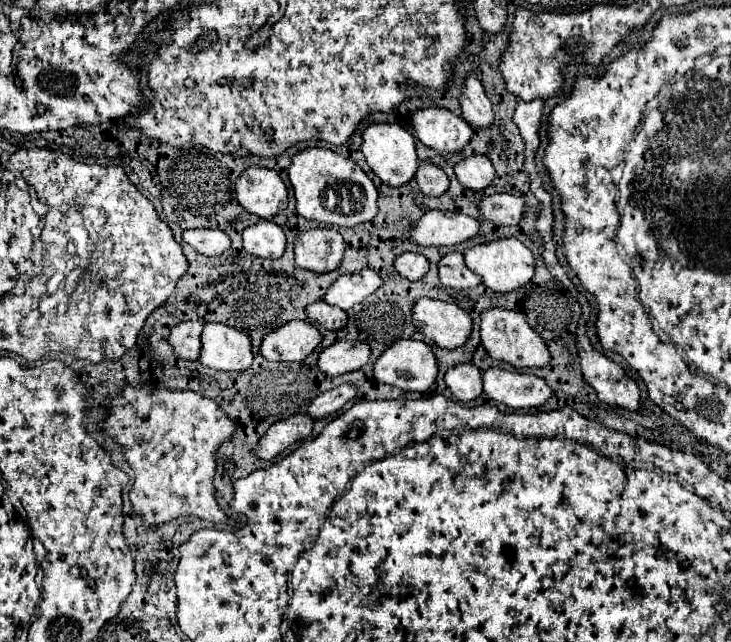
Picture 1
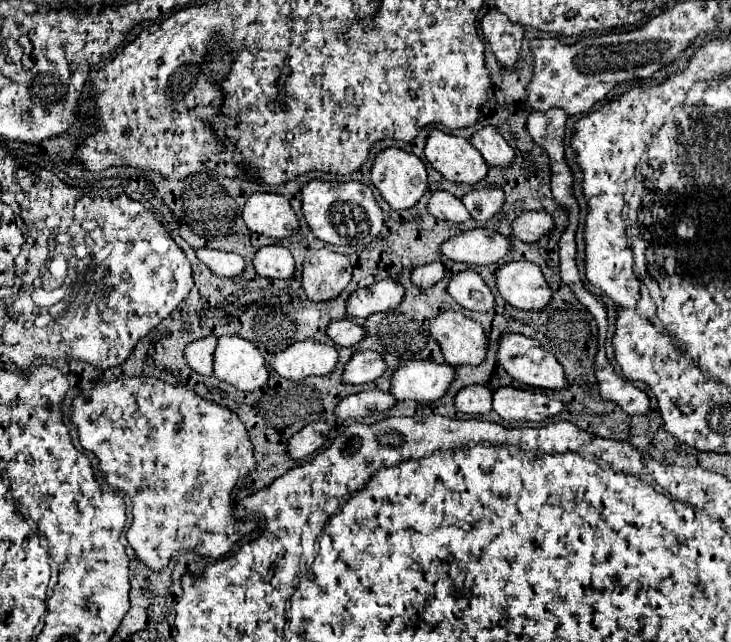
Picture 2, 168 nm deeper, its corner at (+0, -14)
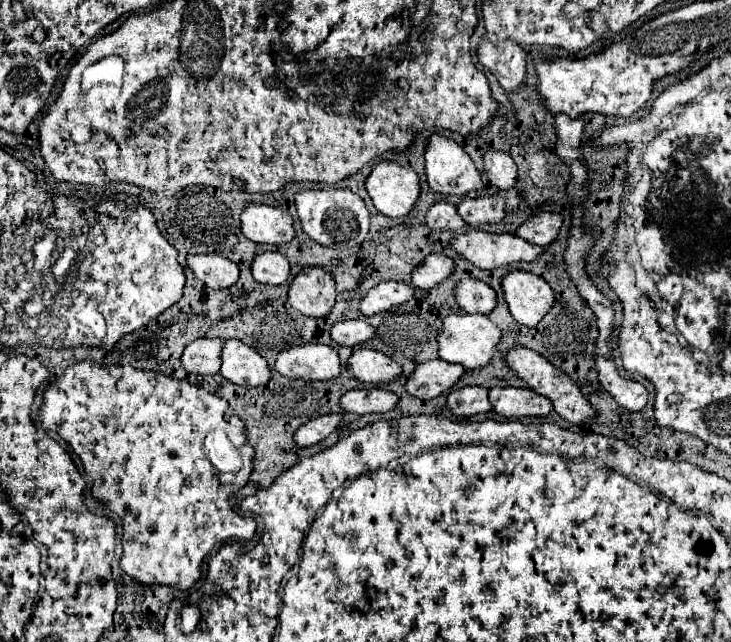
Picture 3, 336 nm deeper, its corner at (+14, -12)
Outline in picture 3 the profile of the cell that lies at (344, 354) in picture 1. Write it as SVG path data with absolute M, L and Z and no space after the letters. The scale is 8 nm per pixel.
M357 348L347 360L347 372L369 384L383 384L401 374L401 368L391 362L385 354L371 348Z

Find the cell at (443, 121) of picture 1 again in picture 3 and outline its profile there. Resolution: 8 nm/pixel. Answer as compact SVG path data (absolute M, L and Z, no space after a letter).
M433 134L427 140L425 172L433 192L467 194L485 186L469 154L455 140L439 134Z

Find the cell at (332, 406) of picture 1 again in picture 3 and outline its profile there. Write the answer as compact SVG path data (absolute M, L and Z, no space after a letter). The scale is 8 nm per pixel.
M373 388L373 390L349 390L341 398L341 408L349 414L371 414L371 412L389 412L397 404L397 394Z

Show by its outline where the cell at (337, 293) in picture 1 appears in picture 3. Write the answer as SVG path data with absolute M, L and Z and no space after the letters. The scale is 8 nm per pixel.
M381 282L373 286L361 300L359 300L359 312L369 316L369 314L379 314L389 310L391 306L403 304L413 298L413 288L403 284L403 282Z

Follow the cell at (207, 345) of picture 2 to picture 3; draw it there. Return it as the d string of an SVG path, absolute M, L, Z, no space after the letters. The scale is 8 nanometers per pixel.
M199 338L185 346L181 362L187 372L193 374L217 374L219 372L219 338Z

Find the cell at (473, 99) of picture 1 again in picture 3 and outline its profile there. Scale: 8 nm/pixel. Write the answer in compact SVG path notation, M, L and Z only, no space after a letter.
M501 150L483 152L483 166L485 166L485 176L491 186L507 190L515 184L517 166L507 152L501 152Z

